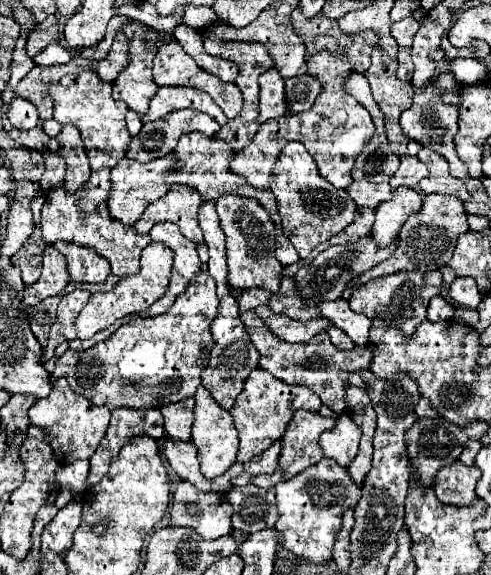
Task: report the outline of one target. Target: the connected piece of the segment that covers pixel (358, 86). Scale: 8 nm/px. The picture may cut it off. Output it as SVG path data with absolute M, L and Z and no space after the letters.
M352 73L348 79L346 79L346 89L352 97L356 97L356 101L368 109L368 113L372 115L372 121L376 123L376 133L384 133L384 115L380 111L380 107L376 105L372 93L370 93L370 87L368 87L368 81L362 73Z

